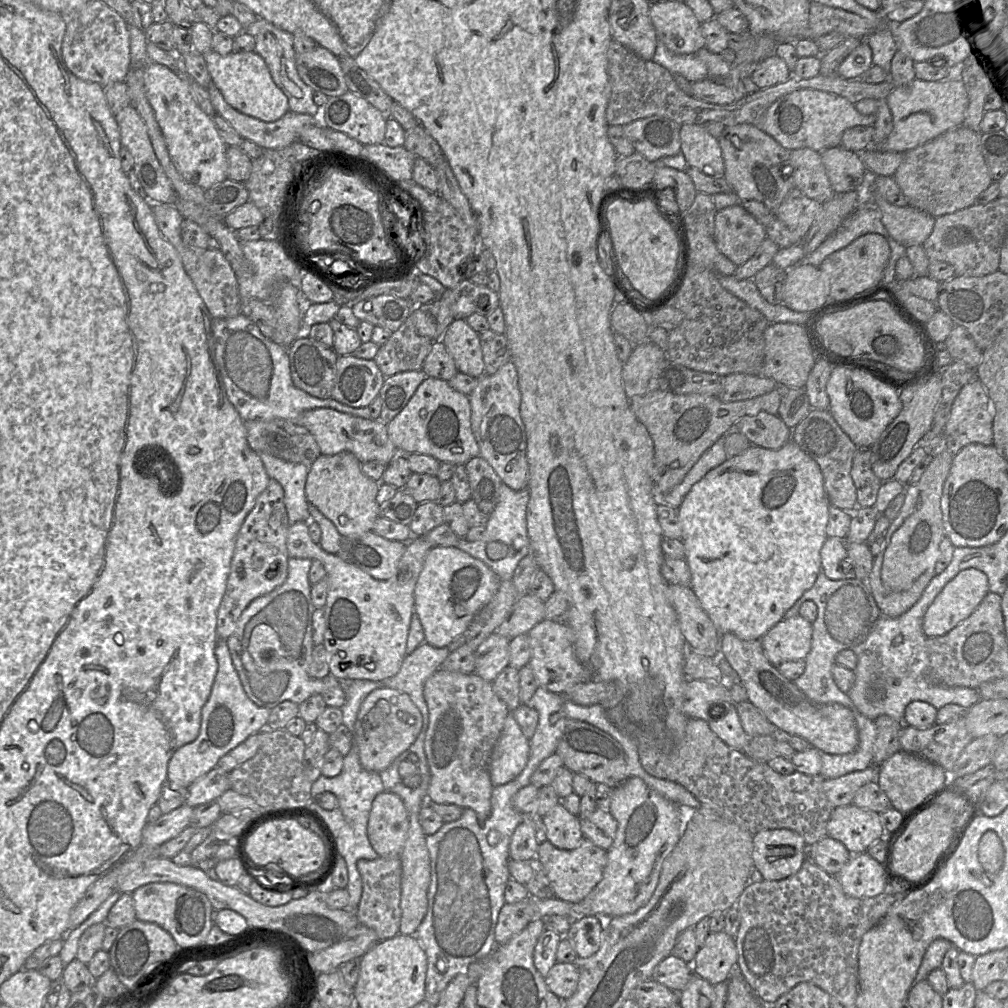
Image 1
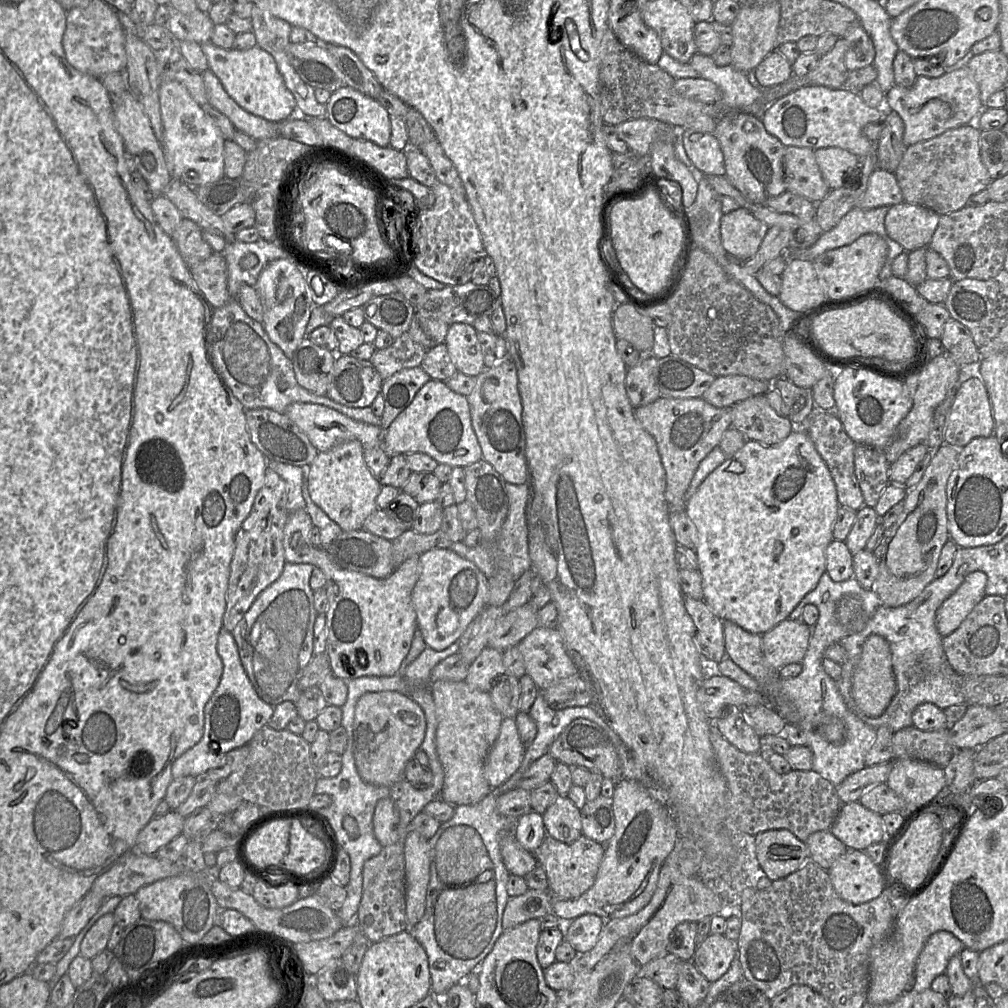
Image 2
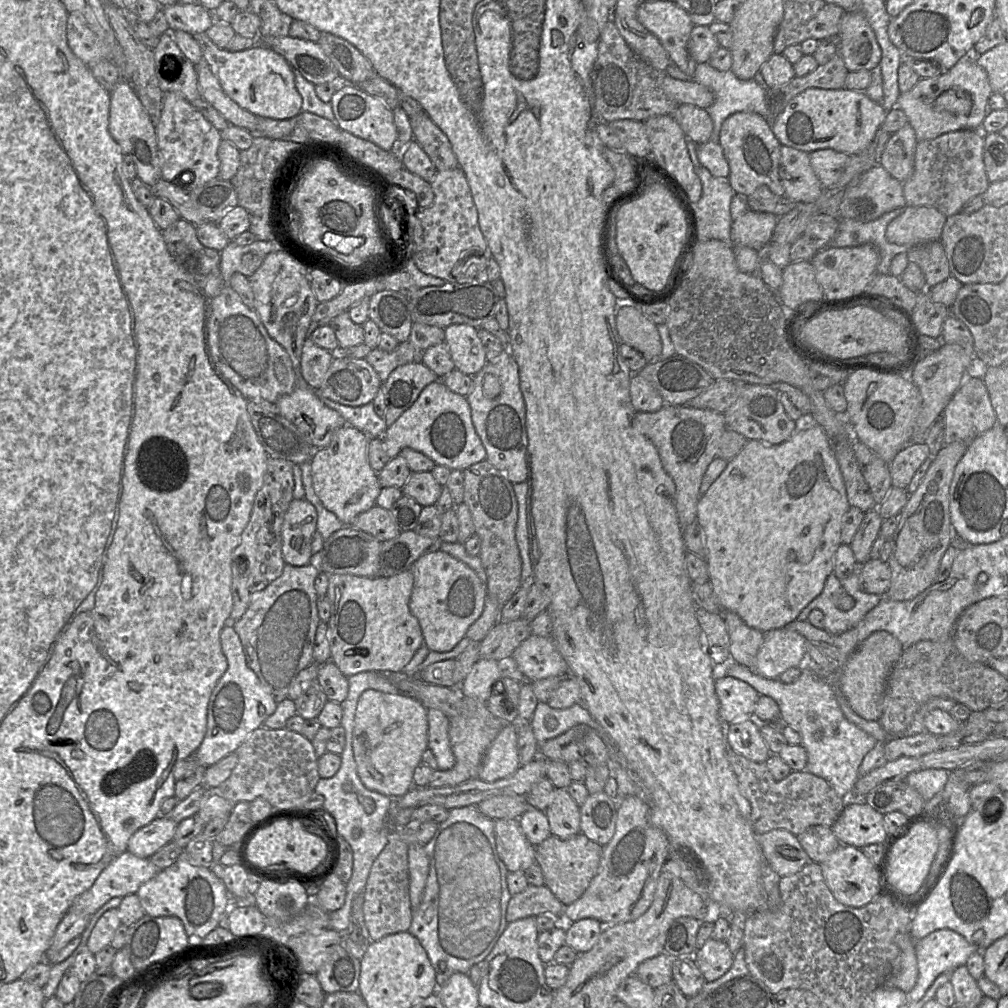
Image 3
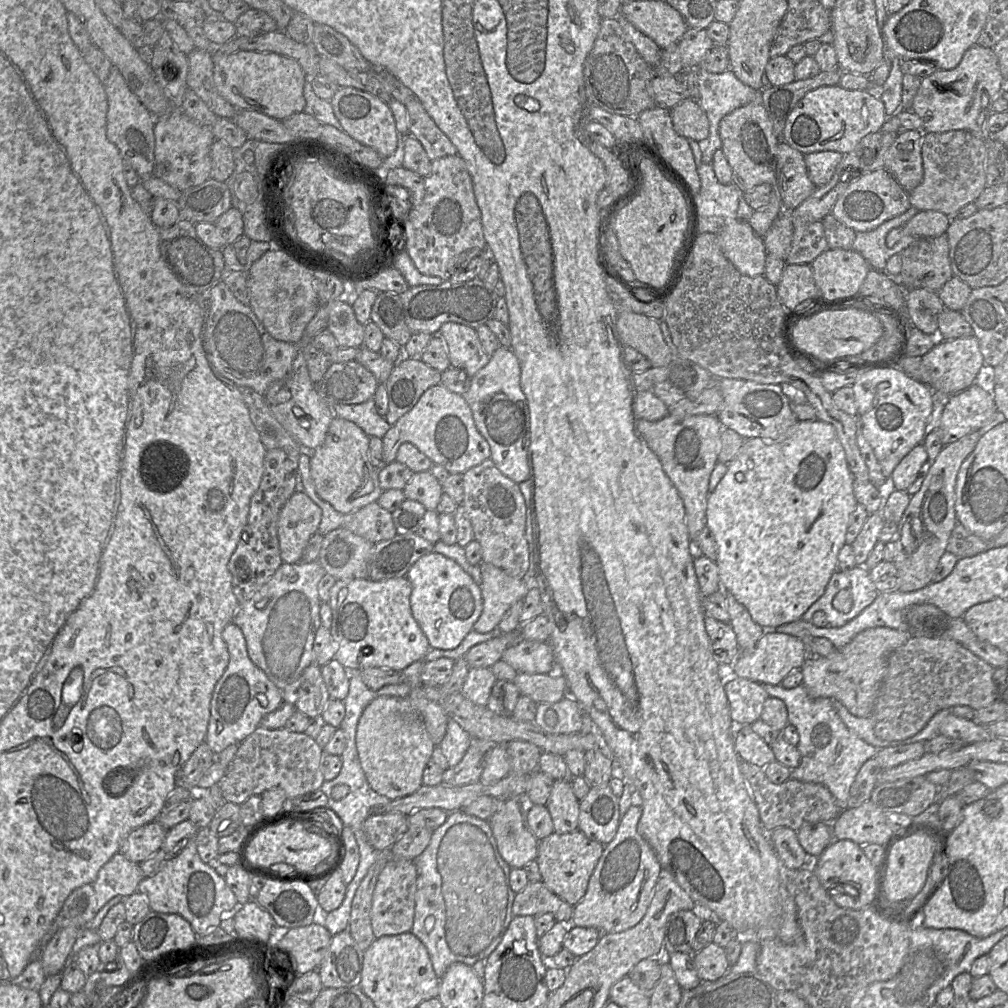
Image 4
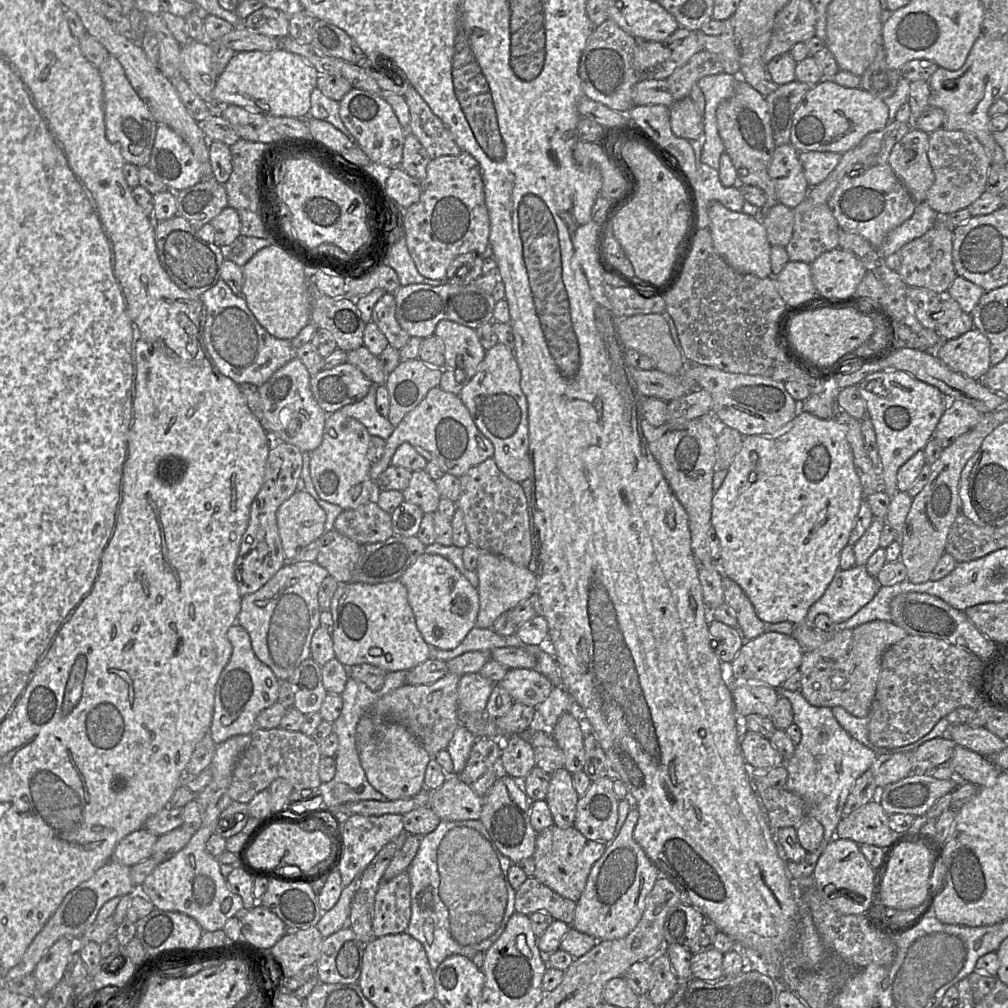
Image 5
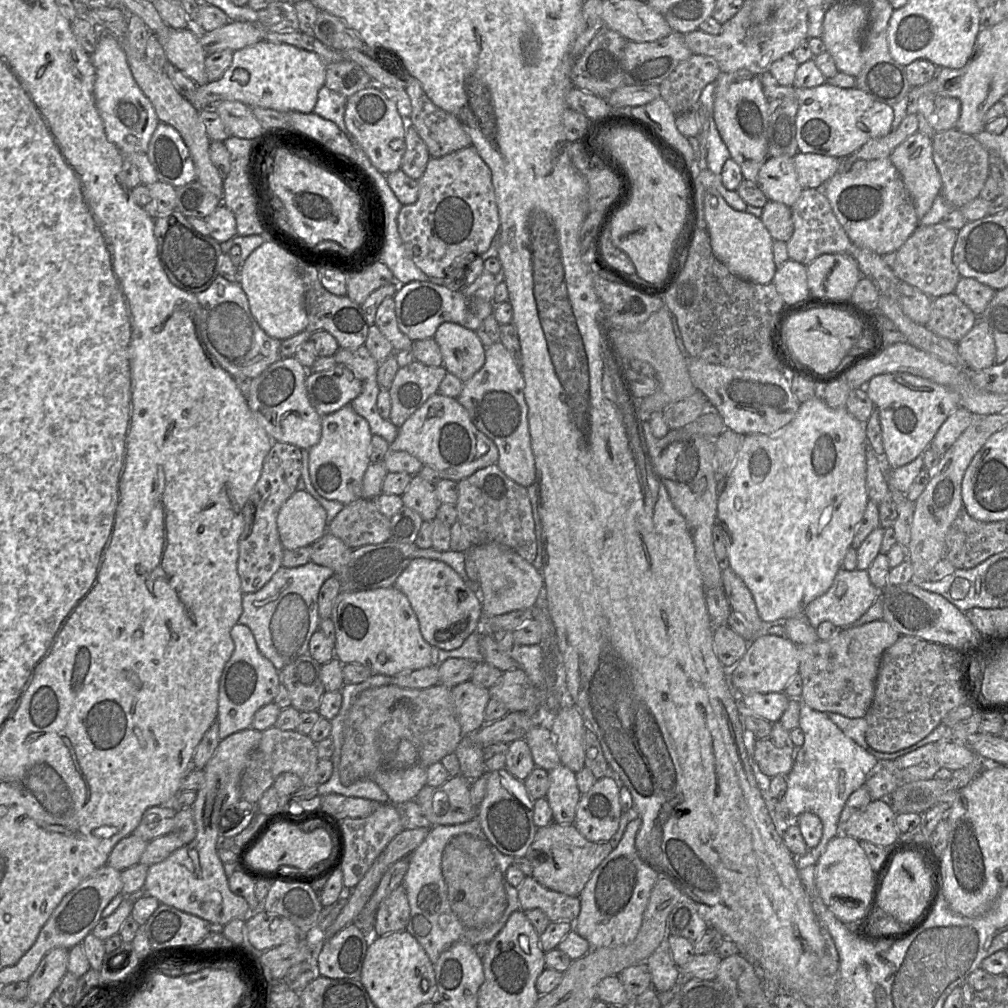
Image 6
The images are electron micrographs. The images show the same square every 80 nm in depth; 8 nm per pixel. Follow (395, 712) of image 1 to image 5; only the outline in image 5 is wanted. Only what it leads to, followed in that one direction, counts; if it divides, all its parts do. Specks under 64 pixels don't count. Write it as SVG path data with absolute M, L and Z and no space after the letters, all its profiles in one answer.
M367 714L356 727L356 747L368 782L388 801L413 797L423 789L426 768L432 758L402 724L376 723Z

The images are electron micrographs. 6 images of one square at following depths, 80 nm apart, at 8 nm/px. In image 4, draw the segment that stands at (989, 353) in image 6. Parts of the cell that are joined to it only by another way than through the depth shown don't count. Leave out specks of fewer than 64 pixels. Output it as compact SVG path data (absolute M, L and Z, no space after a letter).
M974 334L936 343L927 354L922 356L922 362L930 369L931 381L927 386L932 391L942 392L947 398L974 384L981 367L986 364L980 351L979 341Z

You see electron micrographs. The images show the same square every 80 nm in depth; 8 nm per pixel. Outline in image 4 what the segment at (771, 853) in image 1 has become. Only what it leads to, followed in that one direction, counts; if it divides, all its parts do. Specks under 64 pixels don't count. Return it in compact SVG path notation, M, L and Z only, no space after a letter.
M778 827L769 834L781 866L788 870L797 870L807 865L810 856L804 851L797 832L787 827Z

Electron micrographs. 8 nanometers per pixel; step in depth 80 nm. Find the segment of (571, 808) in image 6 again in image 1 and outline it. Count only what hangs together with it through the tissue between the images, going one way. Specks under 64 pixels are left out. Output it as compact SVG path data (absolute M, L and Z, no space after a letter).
M559 802L541 818L541 837L559 849L572 850L576 848L584 838L578 815L571 814Z

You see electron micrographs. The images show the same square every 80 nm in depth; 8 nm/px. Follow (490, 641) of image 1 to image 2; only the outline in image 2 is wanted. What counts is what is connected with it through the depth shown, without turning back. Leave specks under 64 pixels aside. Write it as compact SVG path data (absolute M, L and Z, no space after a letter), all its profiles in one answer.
M486 646L469 666L465 682L473 689L489 692L497 678L505 673L503 651Z

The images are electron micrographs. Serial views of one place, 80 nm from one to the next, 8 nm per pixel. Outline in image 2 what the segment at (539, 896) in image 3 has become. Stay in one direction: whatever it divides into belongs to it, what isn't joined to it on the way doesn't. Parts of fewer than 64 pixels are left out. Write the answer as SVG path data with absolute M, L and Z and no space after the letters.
M528 889L525 893L509 897L505 906L502 927L509 930L527 920L545 916L552 912L553 895L548 890Z

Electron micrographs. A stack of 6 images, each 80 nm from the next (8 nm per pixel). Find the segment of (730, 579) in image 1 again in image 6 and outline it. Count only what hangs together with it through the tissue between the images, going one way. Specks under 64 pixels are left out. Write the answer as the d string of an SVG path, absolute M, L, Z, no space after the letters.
M812 397L800 403L794 419L777 435L750 434L742 437L742 444L736 456L726 485L717 499L716 522L722 528L726 545L726 562L750 590L758 615L765 623L784 622L787 618L803 613L806 606L827 592L837 572L842 568L847 550L858 523L865 512L869 497L866 487L866 423L860 422L846 408L832 409L821 398Z

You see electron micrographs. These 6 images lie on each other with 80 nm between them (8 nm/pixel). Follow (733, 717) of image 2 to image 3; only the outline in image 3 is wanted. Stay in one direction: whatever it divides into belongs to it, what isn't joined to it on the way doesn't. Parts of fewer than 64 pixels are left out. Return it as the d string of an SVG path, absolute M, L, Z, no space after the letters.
M742 719L726 724L728 746L736 753L756 763L764 763L771 755L755 719Z

